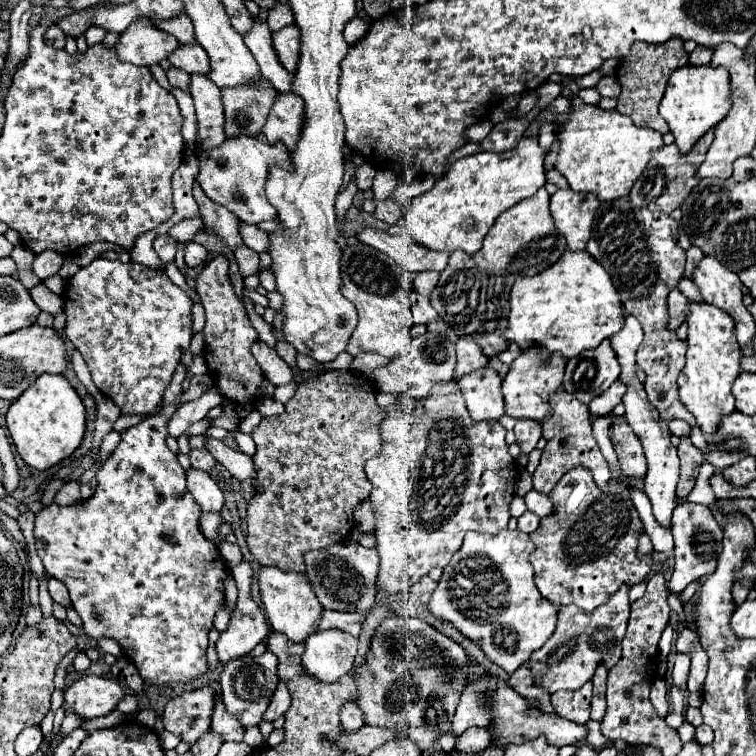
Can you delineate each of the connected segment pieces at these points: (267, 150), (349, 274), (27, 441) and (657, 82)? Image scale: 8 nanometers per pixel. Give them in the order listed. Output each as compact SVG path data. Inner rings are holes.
M240 135L234 139L226 139L222 145L210 151L200 151L198 163L200 163L200 173L196 177L198 185L212 201L226 207L238 219L252 225L276 217L276 209L266 199L264 183L270 165L292 169L290 151L286 149L284 143L264 143L258 137Z
M364 243L346 245L342 251L342 295L354 303L358 311L358 327L354 329L346 351L356 357L360 353L378 353L388 359L402 355L410 343L412 311L408 295L414 289L412 273L402 271L394 259Z
M40 375L8 409L6 429L28 467L50 469L70 457L84 437L84 403L64 375Z
M672 37L660 45L634 43L630 53L620 61L620 67L616 69L616 79L622 85L622 93L618 97L616 109L622 115L632 117L634 125L638 127L648 127L662 135L668 133L670 131L668 123L660 117L658 105L664 97L664 89L668 85L668 77L672 75L672 71L676 71L678 67L686 67L686 65L688 65L688 53L684 51L684 41L678 37Z

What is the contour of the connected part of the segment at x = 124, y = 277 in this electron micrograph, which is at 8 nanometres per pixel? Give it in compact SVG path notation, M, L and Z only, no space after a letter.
M98 257L68 281L64 303L64 313L68 317L64 333L84 357L92 373L92 381L100 393L112 399L122 409L122 415L150 413L160 403L182 353L190 347L192 299L186 291L174 285L166 273L158 273L136 263Z

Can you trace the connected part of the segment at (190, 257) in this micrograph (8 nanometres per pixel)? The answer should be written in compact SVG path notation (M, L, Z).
M194 241L188 243L184 253L186 253L186 265L188 267L198 267L198 265L204 265L208 261L208 251Z

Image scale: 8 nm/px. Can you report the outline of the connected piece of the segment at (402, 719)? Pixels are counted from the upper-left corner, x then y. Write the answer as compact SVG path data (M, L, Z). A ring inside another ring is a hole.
M386 617L372 639L370 653L354 673L356 685L358 685L358 707L364 711L366 725L378 725L378 727L390 727L396 731L402 731L410 739L416 741L420 749L432 747L432 743L438 741L442 733L450 731L450 723L456 711L456 705L460 701L460 693L464 691L468 677L466 677L466 651L454 643L450 637L436 631L432 625L424 623L422 619L412 617Z

